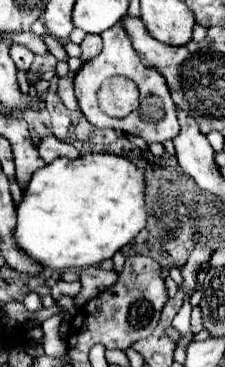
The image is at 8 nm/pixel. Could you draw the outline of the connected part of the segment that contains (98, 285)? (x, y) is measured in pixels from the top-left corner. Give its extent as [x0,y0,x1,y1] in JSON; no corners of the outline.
[75,267,117,305]

